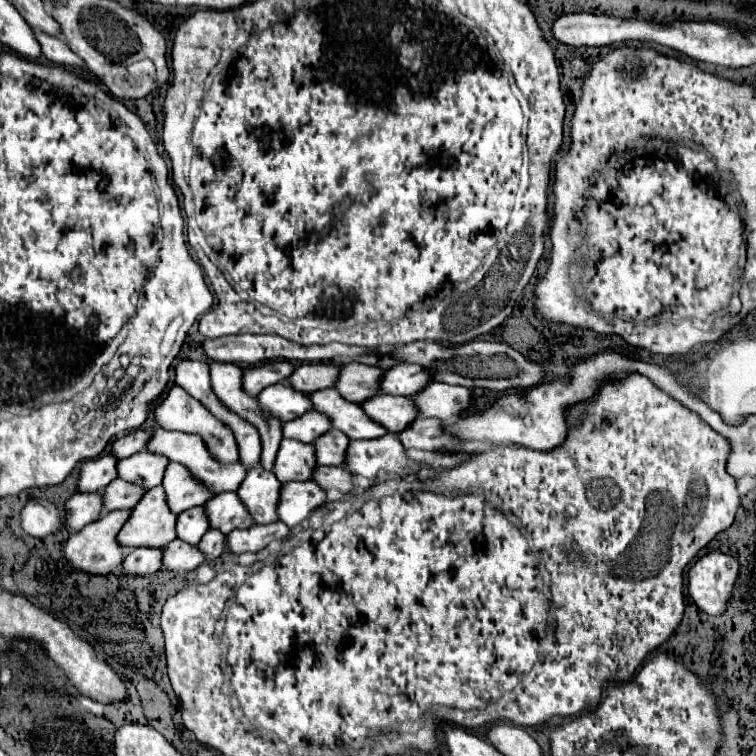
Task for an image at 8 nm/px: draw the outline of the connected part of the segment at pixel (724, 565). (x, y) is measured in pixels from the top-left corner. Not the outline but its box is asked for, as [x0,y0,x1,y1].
[689,552,739,616]

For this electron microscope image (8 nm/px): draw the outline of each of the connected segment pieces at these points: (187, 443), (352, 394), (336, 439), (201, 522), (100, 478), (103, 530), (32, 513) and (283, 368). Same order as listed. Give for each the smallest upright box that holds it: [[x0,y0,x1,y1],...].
[[147,428,247,494],[335,362,383,404],[315,428,351,466],[177,506,209,544],[79,454,117,492],[63,510,133,574],[21,498,61,538],[243,362,295,396]]

